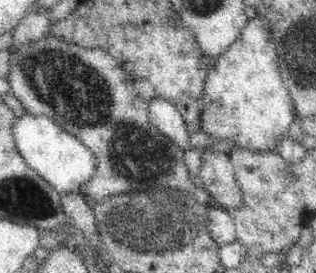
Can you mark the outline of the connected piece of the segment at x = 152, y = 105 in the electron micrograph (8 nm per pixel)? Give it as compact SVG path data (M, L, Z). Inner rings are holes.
M156 97L147 101L147 117L152 126L155 126L177 145L190 148L189 132L176 107L170 101L160 100Z

